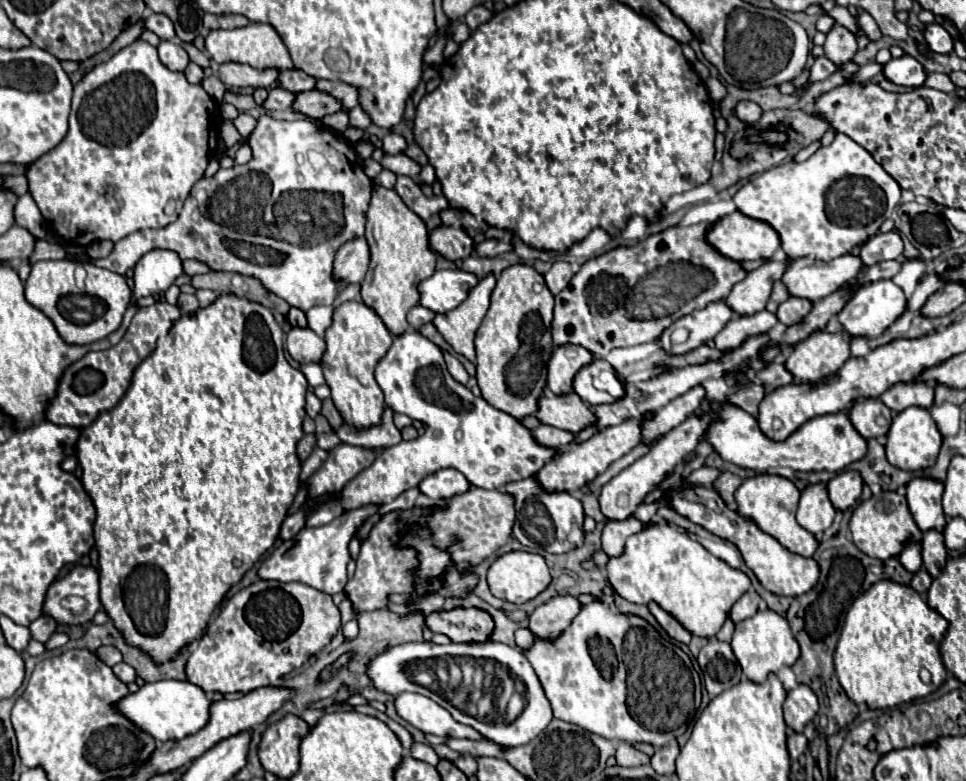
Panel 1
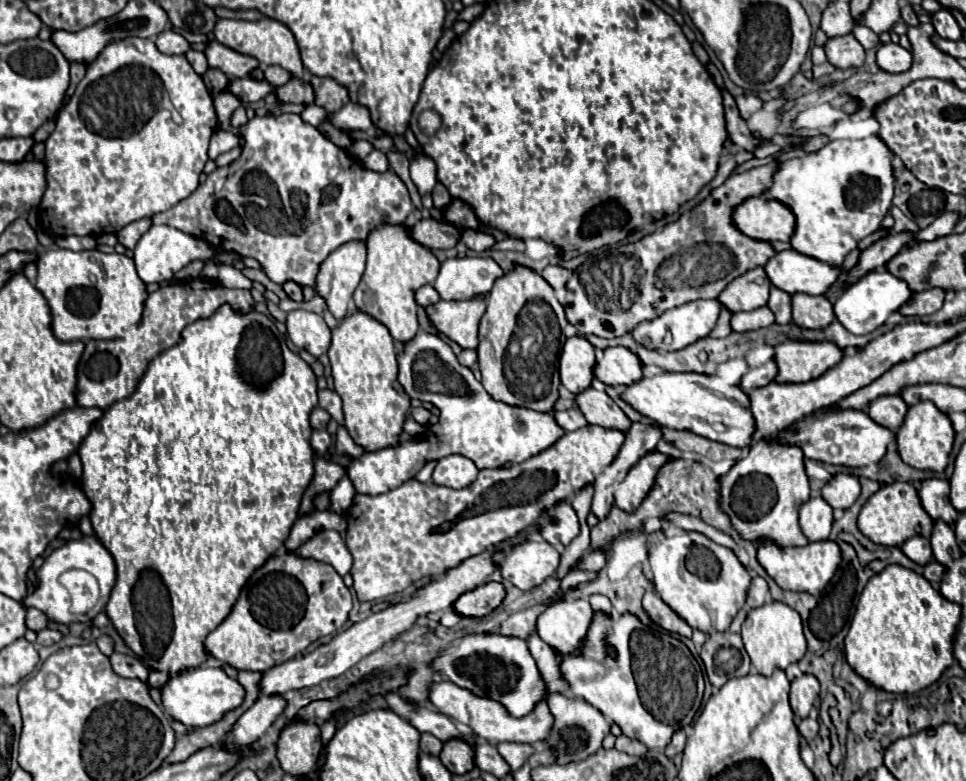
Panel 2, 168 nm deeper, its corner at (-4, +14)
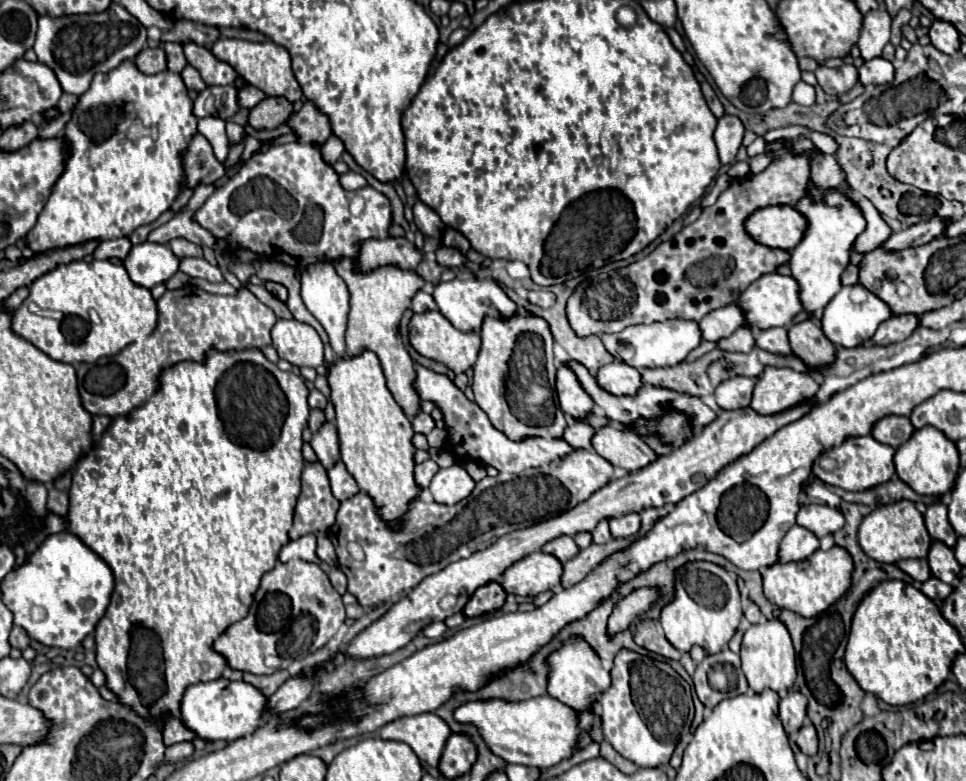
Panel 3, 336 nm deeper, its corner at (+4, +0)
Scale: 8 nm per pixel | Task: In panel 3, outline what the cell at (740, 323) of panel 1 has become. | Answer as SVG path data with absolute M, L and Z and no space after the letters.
M746 326L738 328L732 336L718 340L718 348L726 352L750 352L752 346L754 346L754 336L752 330Z

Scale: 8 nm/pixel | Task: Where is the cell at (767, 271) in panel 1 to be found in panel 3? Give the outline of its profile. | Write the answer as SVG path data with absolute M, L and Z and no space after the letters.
M732 302L724 308L716 308L708 312L708 316L704 316L698 324L700 324L704 340L718 342L720 338L730 336L736 328L746 326L748 322L744 316L744 308L740 308L738 302Z

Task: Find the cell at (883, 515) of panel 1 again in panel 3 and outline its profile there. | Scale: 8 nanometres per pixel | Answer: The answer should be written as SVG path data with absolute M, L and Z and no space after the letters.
M898 500L892 504L878 506L868 516L864 516L860 528L858 528L858 542L860 548L876 562L884 564L896 564L904 558L926 558L932 538L926 532L924 518L916 510L916 506L910 500Z

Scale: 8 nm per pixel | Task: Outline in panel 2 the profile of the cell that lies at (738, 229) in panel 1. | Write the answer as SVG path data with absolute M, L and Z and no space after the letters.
M748 198L734 212L734 224L754 240L788 242L796 228L792 210L770 198Z

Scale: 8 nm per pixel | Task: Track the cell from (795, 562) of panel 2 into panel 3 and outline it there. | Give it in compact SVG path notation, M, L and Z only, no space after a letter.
M832 546L830 550L816 550L810 558L792 564L774 564L772 568L762 568L762 584L764 596L786 610L792 610L804 618L812 618L822 614L830 604L834 604L850 586L852 574L852 558L850 554L840 548Z

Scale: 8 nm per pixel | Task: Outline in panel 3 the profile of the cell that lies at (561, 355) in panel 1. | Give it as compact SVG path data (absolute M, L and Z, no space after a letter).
M560 364L560 368L558 368L556 392L558 392L558 402L560 402L562 412L566 412L574 418L586 416L594 406L592 398L588 396L588 392L584 392L584 388L580 388L576 374L566 364Z

